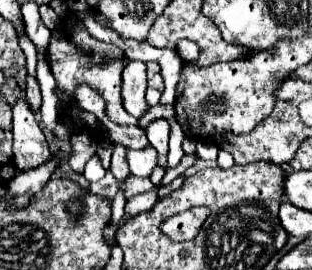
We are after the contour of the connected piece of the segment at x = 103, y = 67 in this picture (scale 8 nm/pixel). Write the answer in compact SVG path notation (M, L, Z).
M53 34L51 44L49 44L49 62L51 62L51 72L57 80L57 86L61 88L61 92L73 96L75 86L79 84L89 84L95 92L99 92L105 102L105 114L109 116L109 120L117 122L117 124L138 125L139 120L133 118L121 102L121 72L125 68L125 62L93 62L93 58L89 58L89 54L81 54L81 50L77 50L77 46L73 46L73 42L69 42L63 34Z

